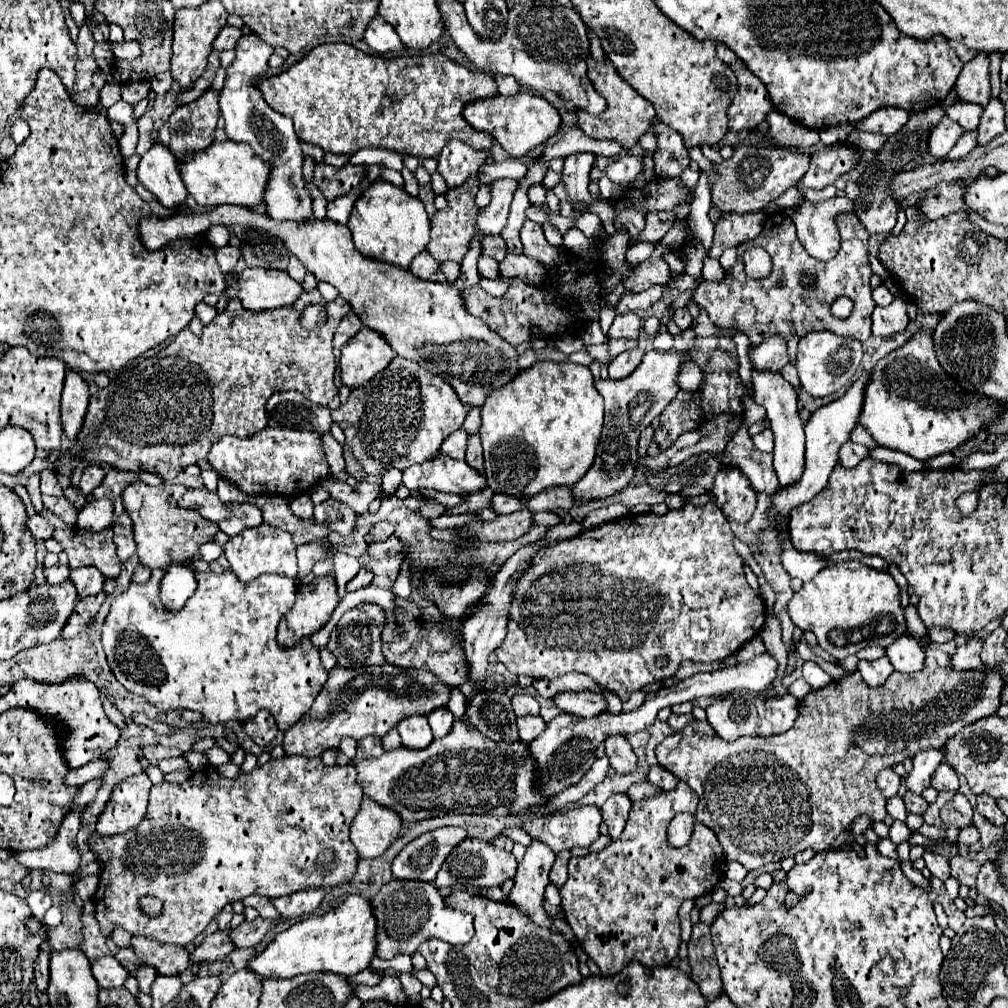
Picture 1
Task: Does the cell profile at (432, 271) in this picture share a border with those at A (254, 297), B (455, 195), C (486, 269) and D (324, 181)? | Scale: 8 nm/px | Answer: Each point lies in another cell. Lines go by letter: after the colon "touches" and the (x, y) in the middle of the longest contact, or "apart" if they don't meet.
A: apart
B: touches (432, 256)
C: apart
D: apart

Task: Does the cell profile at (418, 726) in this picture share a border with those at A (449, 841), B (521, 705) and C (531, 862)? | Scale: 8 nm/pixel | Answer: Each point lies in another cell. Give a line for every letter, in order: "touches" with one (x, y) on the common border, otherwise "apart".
A: apart
B: apart
C: apart

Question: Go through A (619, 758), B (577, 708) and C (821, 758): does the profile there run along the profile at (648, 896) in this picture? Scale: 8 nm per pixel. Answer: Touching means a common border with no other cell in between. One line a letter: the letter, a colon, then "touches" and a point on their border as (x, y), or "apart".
A: apart
B: apart
C: touches (715, 836)

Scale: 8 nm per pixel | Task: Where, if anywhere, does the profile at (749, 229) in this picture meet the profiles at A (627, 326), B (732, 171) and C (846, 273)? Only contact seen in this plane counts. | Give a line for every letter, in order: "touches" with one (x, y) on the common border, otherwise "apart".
A: apart
B: touches (742, 213)
C: touches (757, 235)

